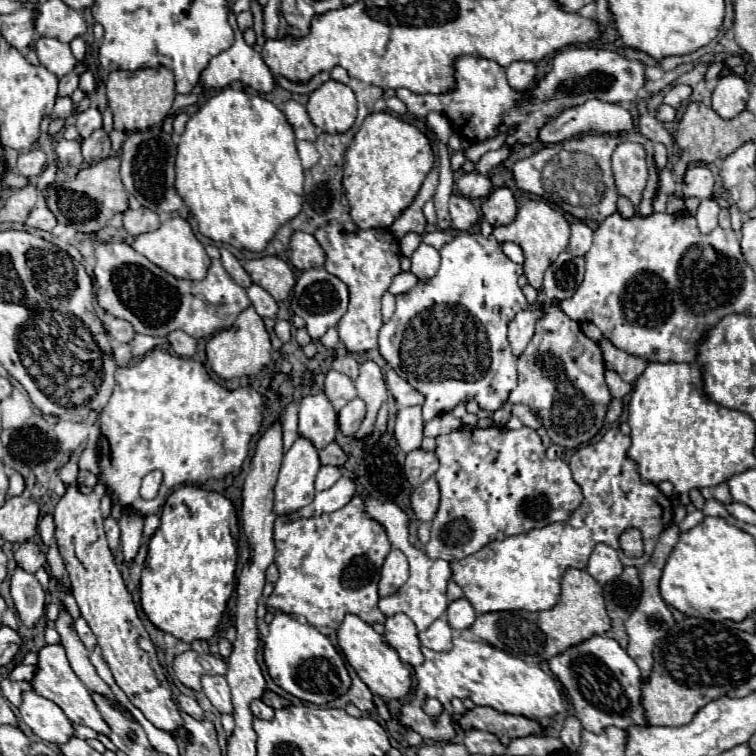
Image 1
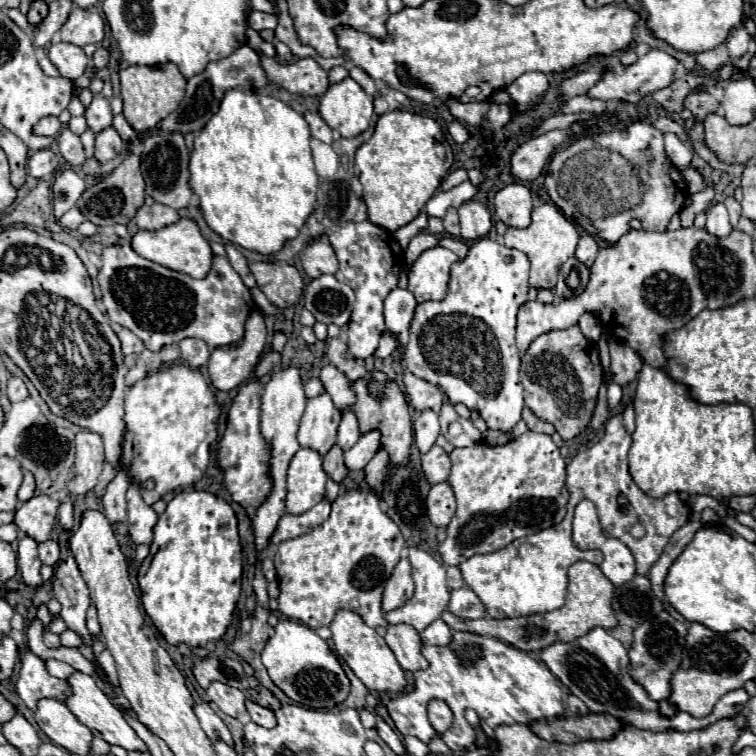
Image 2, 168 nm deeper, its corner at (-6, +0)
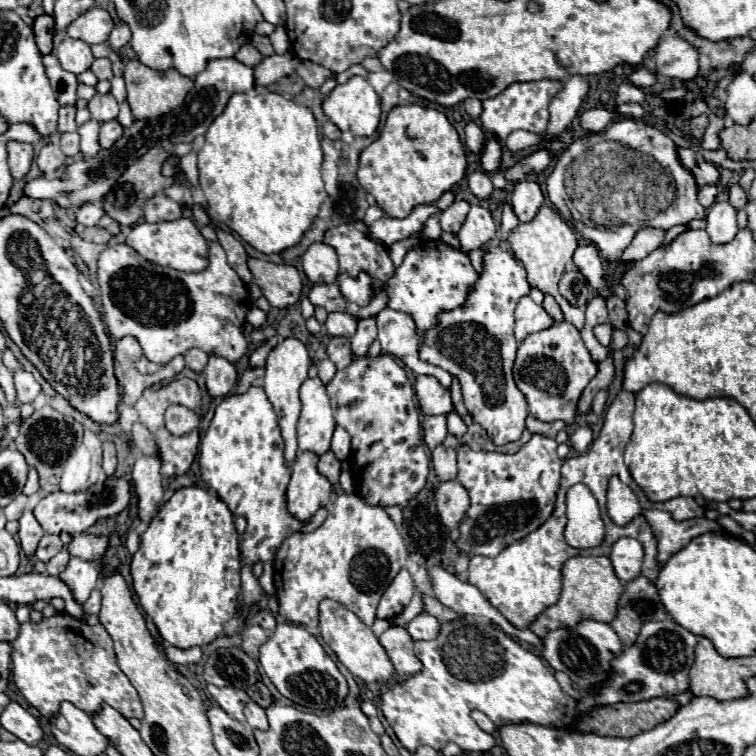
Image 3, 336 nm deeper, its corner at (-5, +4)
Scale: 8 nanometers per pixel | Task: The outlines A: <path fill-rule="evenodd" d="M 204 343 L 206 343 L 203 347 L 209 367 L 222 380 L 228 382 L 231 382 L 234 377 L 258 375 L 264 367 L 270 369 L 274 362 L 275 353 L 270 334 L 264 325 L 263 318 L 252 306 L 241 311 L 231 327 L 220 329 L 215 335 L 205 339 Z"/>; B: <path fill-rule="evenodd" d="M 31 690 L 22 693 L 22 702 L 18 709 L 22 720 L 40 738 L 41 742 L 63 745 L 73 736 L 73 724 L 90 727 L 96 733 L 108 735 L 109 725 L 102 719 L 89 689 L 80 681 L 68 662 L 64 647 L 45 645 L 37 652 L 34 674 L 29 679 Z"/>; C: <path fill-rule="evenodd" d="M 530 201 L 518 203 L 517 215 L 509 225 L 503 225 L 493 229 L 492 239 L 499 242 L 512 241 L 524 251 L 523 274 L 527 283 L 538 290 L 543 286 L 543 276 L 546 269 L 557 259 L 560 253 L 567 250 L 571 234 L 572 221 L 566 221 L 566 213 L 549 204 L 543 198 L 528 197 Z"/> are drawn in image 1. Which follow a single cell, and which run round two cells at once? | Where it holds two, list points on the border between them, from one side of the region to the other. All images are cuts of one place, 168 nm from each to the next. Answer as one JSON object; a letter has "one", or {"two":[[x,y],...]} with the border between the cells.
{"A":"one","B":{"two":[[31,690],[52,701],[72,724]]},"C":"one"}

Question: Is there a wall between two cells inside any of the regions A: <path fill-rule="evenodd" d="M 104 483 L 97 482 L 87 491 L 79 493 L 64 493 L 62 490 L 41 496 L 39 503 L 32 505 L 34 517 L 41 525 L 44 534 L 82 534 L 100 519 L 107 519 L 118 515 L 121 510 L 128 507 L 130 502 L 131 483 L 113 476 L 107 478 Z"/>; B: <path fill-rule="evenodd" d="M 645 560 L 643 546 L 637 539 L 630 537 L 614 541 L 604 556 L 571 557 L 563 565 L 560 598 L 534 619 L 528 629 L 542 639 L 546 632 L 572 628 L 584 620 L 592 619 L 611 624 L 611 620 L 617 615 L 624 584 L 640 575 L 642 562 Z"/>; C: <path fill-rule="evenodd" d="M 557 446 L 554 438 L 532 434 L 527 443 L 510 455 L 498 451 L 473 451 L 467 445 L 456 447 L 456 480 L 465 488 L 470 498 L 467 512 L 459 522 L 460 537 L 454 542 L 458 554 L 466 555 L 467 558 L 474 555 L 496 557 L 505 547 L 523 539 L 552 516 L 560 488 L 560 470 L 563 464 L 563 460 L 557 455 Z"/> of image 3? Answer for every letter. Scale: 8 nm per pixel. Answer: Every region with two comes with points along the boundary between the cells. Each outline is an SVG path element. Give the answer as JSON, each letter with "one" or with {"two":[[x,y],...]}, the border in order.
{"A":"one","B":{"two":[[606,553],[616,577],[623,584]]},"C":"one"}

